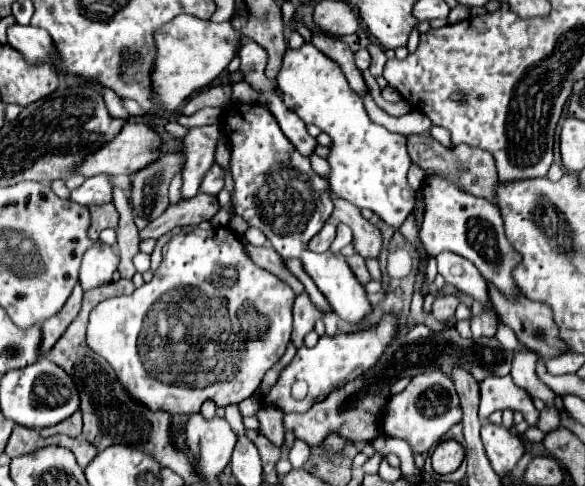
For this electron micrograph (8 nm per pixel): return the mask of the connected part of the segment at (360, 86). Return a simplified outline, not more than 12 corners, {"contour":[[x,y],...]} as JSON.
{"contour":[[314,34],[322,54],[342,68],[352,90],[364,98],[368,88],[348,44]]}

